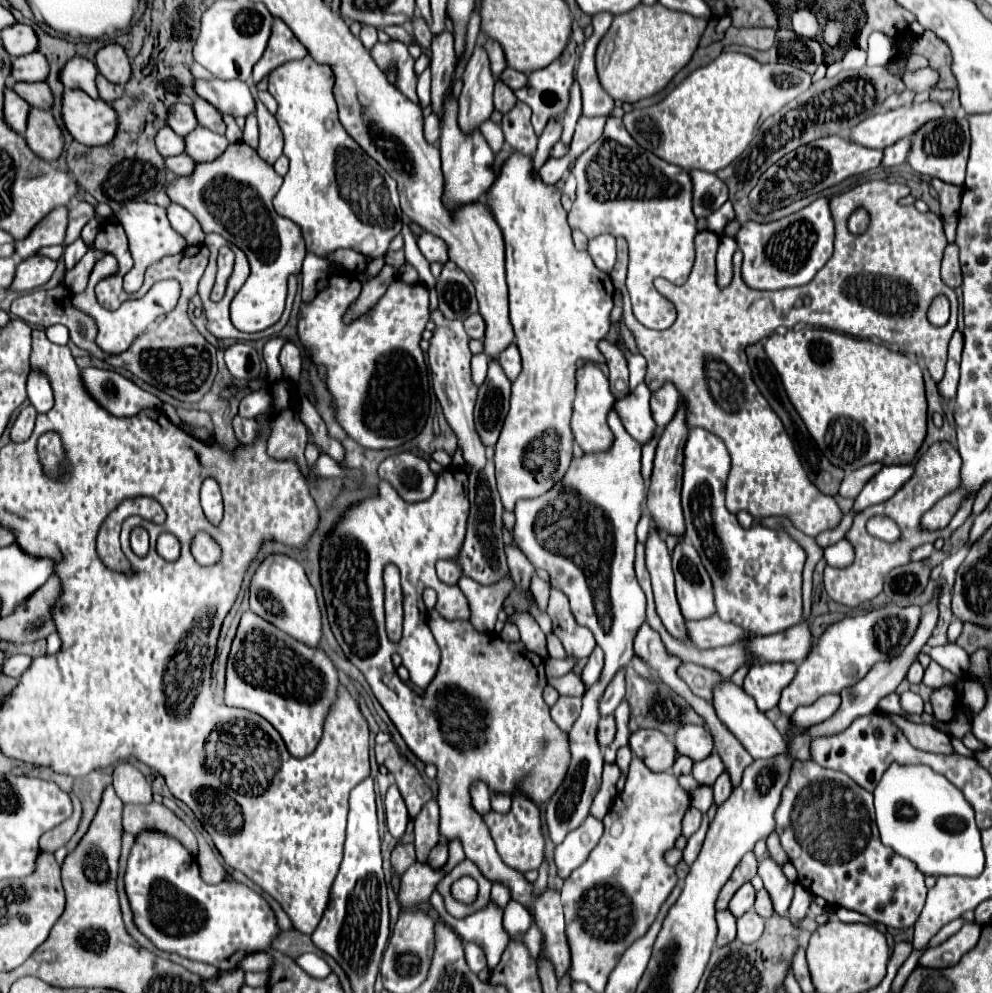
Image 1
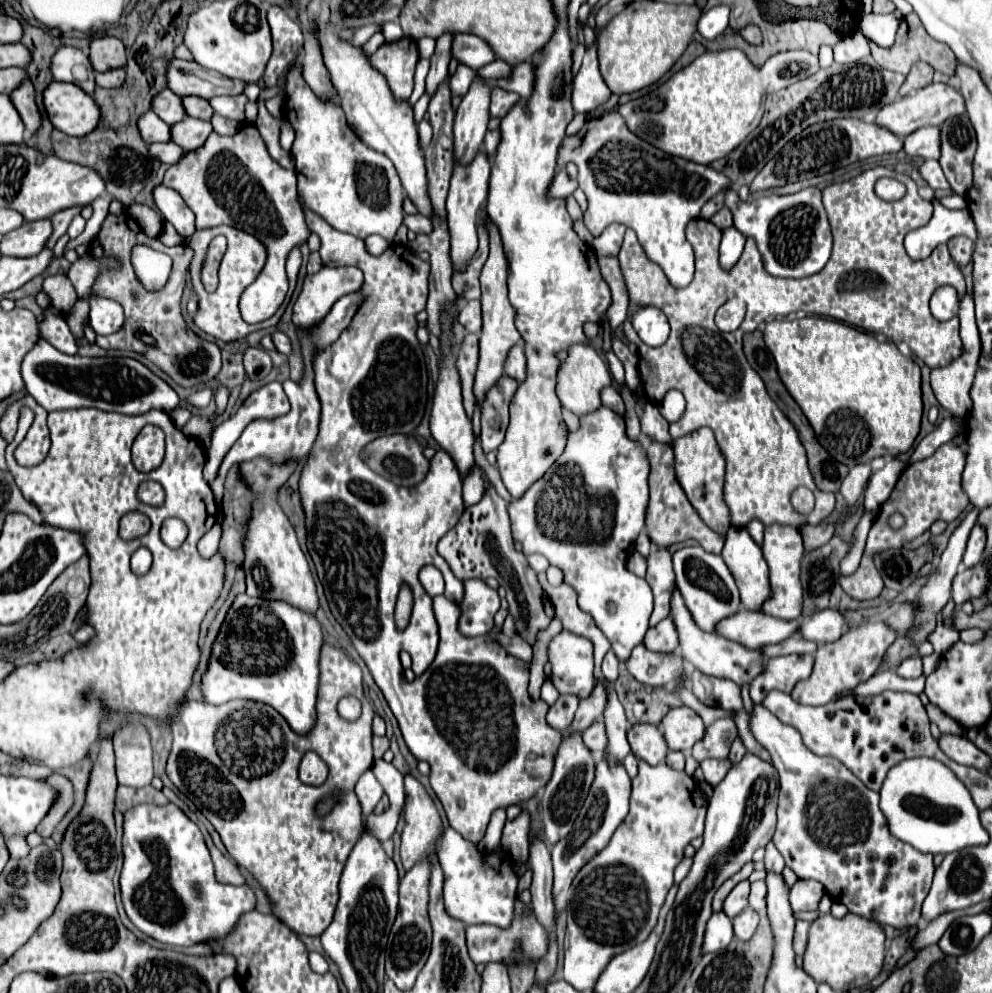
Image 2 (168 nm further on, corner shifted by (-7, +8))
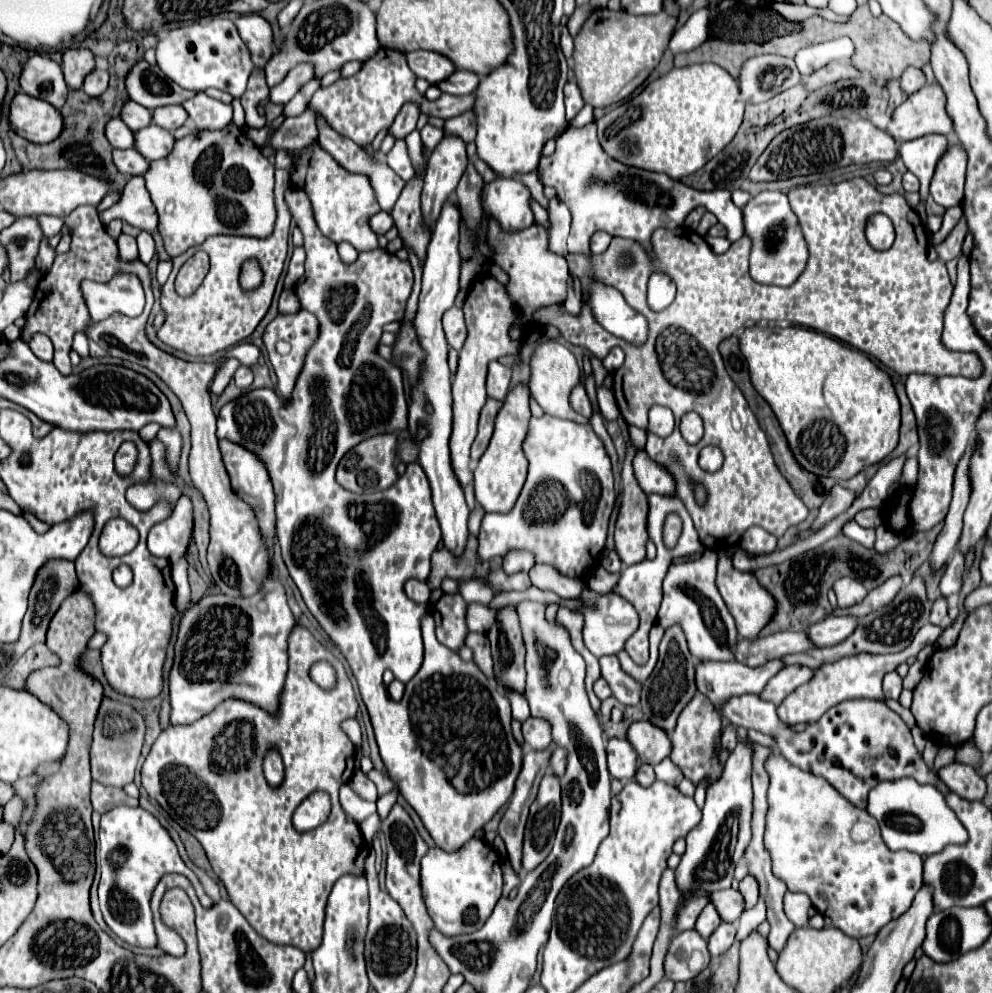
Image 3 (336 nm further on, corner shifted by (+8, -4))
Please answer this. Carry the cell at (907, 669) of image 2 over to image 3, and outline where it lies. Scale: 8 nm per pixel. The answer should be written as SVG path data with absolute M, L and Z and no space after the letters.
M897 672L885 674L885 678L883 678L883 694L885 694L885 698L897 700L899 694L901 694L901 682L903 682L903 678Z

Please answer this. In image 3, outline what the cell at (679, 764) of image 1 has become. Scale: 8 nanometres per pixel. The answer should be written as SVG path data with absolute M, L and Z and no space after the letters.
M641 764L641 766L637 768L635 780L637 780L641 786L649 786L649 784L653 784L653 782L655 782L655 770L653 770L653 766L649 766L649 764Z

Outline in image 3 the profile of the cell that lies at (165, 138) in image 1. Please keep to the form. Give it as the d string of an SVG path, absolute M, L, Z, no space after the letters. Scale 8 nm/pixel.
M113 118L109 120L109 124L105 126L105 134L109 138L109 142L113 144L113 148L135 148L135 140L133 140L133 130L127 128L127 124L121 122L121 118Z

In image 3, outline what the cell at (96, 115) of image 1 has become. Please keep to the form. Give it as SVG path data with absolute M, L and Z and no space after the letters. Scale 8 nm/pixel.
M19 92L11 102L9 112L11 128L35 144L49 144L61 136L61 128L65 122L61 120L61 112L53 108L45 100L35 100L29 94Z

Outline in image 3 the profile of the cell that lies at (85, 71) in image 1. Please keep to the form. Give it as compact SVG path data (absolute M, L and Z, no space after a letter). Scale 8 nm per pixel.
M31 56L21 72L21 90L29 96L41 98L55 108L63 108L69 88L65 84L61 66L47 56Z

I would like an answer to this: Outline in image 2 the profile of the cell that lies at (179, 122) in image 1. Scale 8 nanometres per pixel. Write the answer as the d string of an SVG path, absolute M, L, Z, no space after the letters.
M162 90L156 94L156 98L152 100L152 110L170 126L176 124L178 120L186 118L182 98L176 96L174 92L168 92L168 90Z

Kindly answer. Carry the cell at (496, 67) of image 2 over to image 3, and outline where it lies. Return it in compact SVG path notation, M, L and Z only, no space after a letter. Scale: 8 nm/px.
M457 70L447 80L439 82L437 86L441 88L441 92L455 94L455 96L471 94L479 86L479 76L475 72L469 72L469 70Z

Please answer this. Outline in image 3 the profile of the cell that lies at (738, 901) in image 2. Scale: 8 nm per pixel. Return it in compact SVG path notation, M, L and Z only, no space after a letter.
M707 904L707 906L703 908L703 912L699 914L699 918L697 918L695 930L697 930L703 938L709 938L719 924L721 924L721 918L717 916L717 910L713 908L713 904Z

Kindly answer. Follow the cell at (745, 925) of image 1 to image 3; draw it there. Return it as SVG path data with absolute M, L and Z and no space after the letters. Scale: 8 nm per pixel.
M721 922L721 926L709 938L711 956L721 956L721 952L727 952L727 948L735 942L735 932L735 924Z

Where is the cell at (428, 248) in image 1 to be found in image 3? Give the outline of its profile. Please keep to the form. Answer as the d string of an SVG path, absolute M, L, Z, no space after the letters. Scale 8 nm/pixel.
M379 212L377 216L371 216L371 228L373 228L377 234L387 234L393 226L395 226L395 220L393 220L393 216L387 214L387 212Z

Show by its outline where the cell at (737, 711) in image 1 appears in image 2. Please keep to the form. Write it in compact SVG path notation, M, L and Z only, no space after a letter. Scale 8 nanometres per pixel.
M760 704L754 706L754 714L750 716L752 732L756 740L770 752L772 764L780 776L780 796L778 796L778 824L776 834L772 838L774 846L784 856L786 866L798 878L810 878L824 884L826 892L832 900L848 906L852 914L858 914L866 920L878 922L880 926L894 928L910 928L920 920L920 908L928 894L934 876L932 854L924 854L914 850L902 840L896 840L888 826L886 818L878 806L878 794L866 788L844 764L834 758L816 756L810 752L802 736L792 728L782 724L776 716L772 716Z

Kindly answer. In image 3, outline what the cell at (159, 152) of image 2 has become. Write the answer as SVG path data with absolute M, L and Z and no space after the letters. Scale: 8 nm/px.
M113 150L113 162L125 176L143 176L149 170L149 160L145 160L137 150Z

